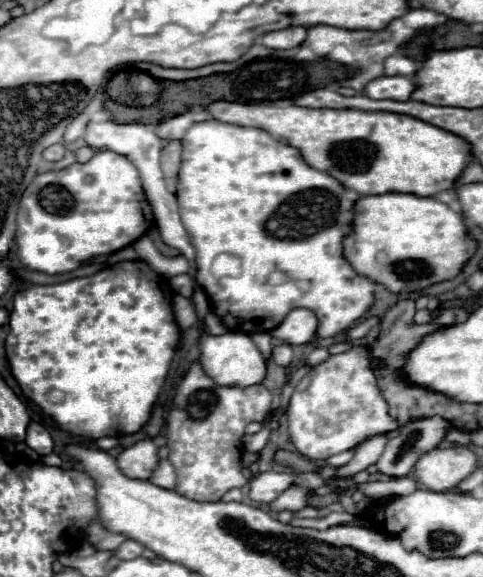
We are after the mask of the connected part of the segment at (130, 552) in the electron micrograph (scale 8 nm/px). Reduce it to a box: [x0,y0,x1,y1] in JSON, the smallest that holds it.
[116,539,144,559]

